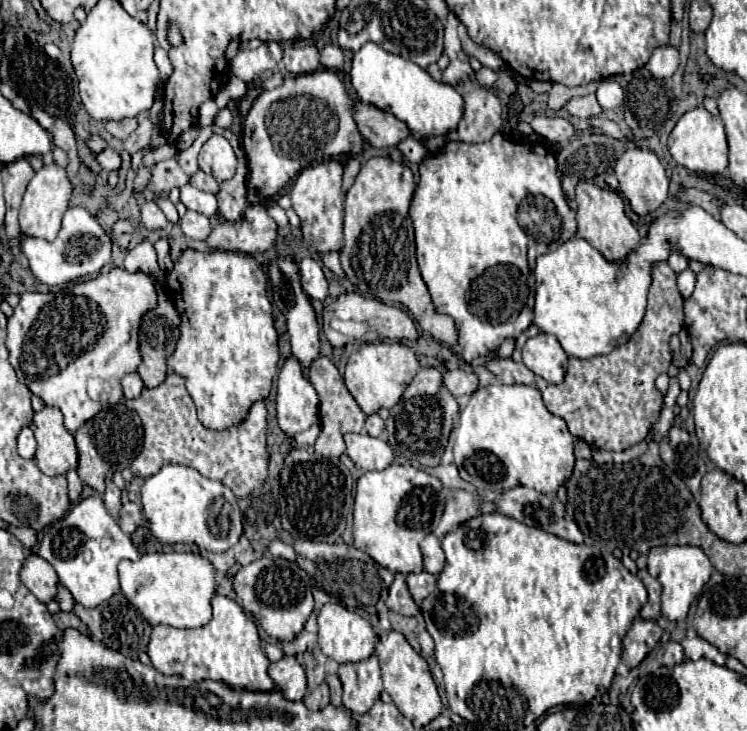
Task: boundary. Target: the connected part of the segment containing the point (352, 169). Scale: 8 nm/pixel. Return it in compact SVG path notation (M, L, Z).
M352 157L352 159L346 163L346 167L344 167L344 185L342 185L342 191L344 191L344 193L352 187L358 171L360 171L360 161L358 161L356 157Z

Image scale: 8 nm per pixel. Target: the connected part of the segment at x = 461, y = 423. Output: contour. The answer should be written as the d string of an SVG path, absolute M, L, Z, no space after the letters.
M494 383L478 389L460 411L452 433L454 463L478 491L524 485L540 493L556 493L574 469L574 437L564 419L546 409L536 387Z

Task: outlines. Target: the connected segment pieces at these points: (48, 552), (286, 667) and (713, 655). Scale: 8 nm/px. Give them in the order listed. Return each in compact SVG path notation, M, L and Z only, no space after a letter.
M100 495L98 497L86 497L86 499L82 499L80 503L74 505L74 509L68 511L68 515L64 515L58 521L54 521L50 525L48 533L42 539L38 555L42 559L46 559L56 569L60 583L64 583L70 589L70 593L74 595L74 601L80 603L80 605L84 605L84 607L90 607L90 609L96 607L96 605L100 605L100 603L104 603L106 599L110 599L114 593L120 591L118 571L116 571L118 563L122 559L138 559L140 557L140 553L134 547L134 543L130 541L130 537L126 533L122 533L120 527L118 527L118 523L114 521L114 517L108 515L108 511L106 511L104 501L102 501Z
M282 657L276 663L270 663L268 675L290 701L302 701L306 693L306 673L304 667L294 657Z
M694 637L694 639L684 639L682 641L682 647L684 647L684 653L686 653L686 657L688 659L710 659L710 661L714 661L714 663L718 663L718 665L726 665L726 657L714 647L714 645L710 645L706 639L702 639L702 637Z

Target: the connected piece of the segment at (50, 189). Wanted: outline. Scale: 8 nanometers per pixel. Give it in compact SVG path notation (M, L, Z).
M56 163L44 165L40 171L36 171L36 175L32 177L32 181L28 183L28 189L24 193L20 215L18 215L20 231L28 237L40 237L46 241L56 239L64 211L68 209L70 195L72 195L72 183L66 177L66 171L62 167L58 167Z

